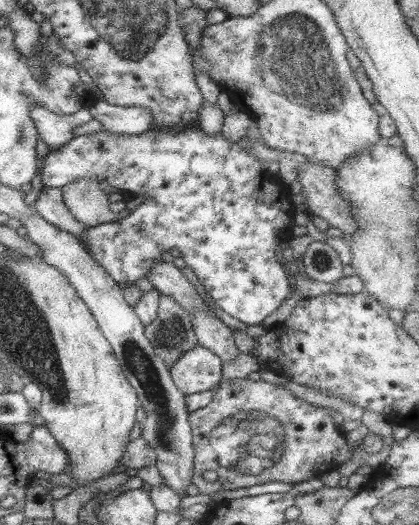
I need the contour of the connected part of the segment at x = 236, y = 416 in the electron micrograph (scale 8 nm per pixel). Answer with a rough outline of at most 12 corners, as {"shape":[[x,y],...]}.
{"shape":[[222,379],[190,412],[200,494],[320,478],[354,447],[330,409]]}

